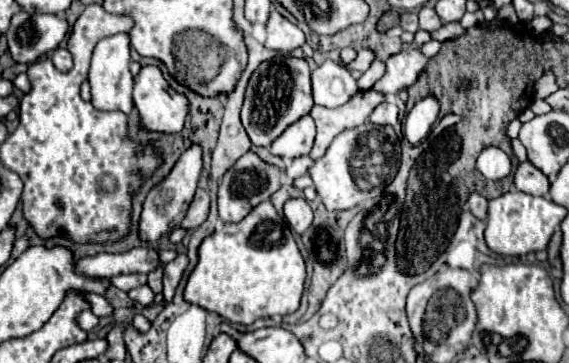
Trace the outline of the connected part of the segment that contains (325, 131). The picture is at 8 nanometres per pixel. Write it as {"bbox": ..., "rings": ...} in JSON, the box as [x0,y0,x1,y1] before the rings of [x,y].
{"bbox":[310,90,386,160],"rings":[[[358,90],[346,104],[338,106],[338,108],[324,108],[324,106],[314,106],[310,116],[316,122],[316,142],[314,148],[310,152],[312,160],[320,160],[326,150],[330,148],[332,140],[348,130],[348,128],[356,128],[362,126],[368,116],[374,112],[374,108],[378,104],[382,104],[386,100],[386,96],[382,92],[376,90]]]}

